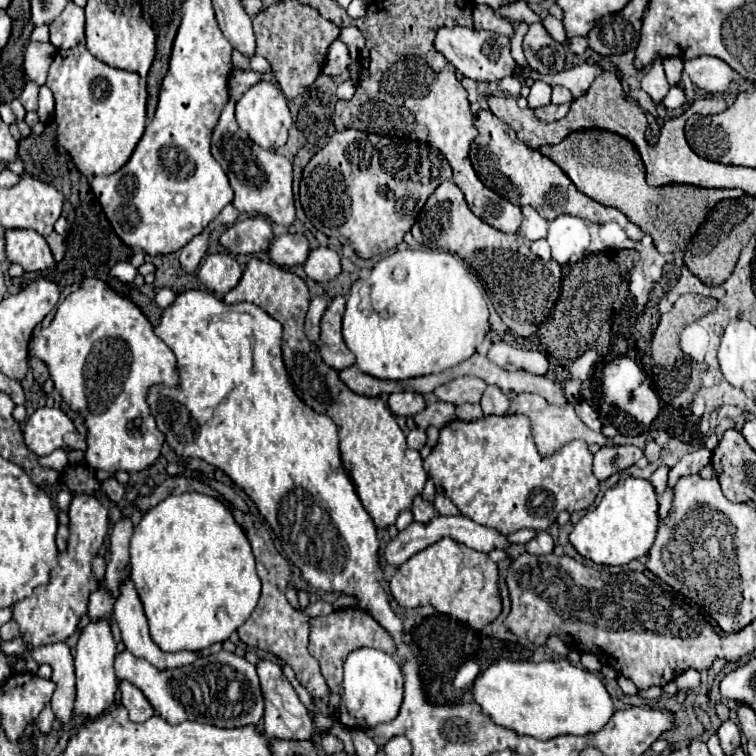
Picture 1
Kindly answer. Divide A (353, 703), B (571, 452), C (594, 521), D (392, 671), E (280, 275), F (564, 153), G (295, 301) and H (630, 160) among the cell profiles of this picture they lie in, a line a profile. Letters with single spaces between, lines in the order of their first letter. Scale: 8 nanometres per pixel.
A D
B
C
E G
F H

